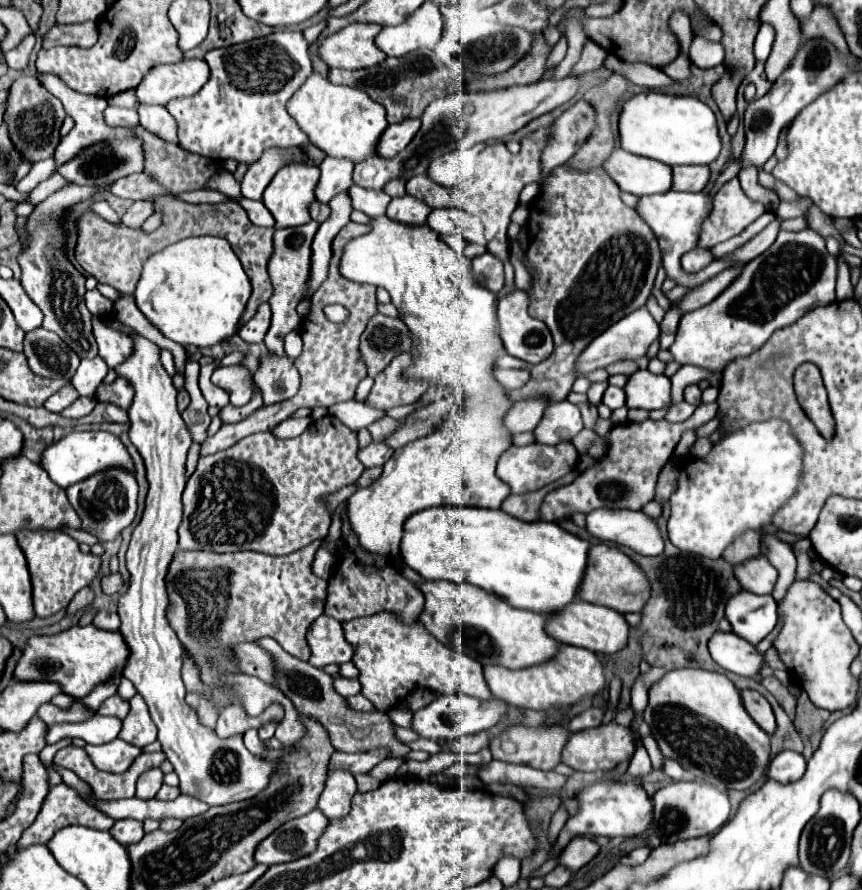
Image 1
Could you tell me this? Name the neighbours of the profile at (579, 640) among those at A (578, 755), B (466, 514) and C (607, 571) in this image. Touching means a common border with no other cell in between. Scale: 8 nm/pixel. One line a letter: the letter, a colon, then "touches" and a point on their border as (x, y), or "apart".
A: apart
B: touches (563, 607)
C: touches (600, 605)

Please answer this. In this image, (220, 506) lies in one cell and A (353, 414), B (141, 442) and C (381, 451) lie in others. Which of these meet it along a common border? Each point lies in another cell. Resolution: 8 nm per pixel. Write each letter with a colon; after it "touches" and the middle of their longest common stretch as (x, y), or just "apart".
A: touches (343, 422)
B: touches (182, 514)
C: touches (359, 459)

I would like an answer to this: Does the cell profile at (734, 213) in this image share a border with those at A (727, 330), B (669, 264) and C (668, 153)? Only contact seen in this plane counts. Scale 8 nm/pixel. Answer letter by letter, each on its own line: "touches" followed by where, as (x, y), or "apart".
A: apart
B: touches (702, 225)
C: apart

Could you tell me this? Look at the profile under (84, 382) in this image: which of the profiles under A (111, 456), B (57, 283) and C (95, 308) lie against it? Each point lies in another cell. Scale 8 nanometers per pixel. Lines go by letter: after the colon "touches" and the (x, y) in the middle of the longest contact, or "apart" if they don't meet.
A: apart
B: touches (89, 358)
C: apart

